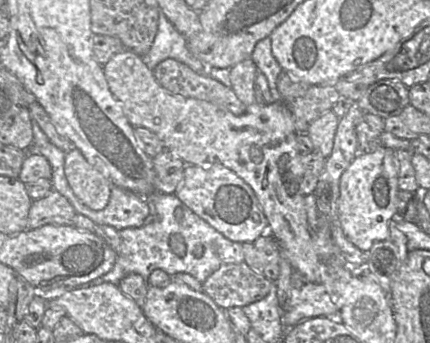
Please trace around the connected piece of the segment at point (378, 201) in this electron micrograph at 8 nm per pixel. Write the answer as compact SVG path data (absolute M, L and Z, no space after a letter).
M385 146L373 152L359 152L340 177L338 198L338 220L346 238L359 250L367 253L375 242L389 237L389 222L397 213L397 160L395 149Z

